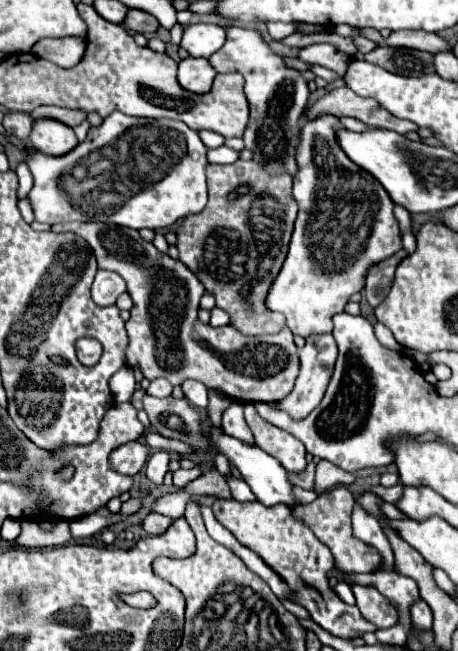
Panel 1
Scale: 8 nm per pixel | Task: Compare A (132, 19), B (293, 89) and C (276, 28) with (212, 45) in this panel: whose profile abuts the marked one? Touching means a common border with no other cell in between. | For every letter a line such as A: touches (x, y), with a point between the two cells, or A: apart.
A: apart
B: touches (222, 44)
C: apart

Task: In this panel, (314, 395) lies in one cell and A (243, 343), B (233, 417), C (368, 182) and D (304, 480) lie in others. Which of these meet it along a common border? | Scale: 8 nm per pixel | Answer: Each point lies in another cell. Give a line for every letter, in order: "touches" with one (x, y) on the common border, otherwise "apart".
A: touches (296, 377)
B: apart
C: touches (318, 332)
D: apart

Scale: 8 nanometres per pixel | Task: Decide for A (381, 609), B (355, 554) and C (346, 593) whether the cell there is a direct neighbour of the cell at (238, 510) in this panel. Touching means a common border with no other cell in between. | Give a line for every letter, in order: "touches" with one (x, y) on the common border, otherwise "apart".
A: touches (365, 618)
B: touches (314, 535)
C: touches (341, 599)

